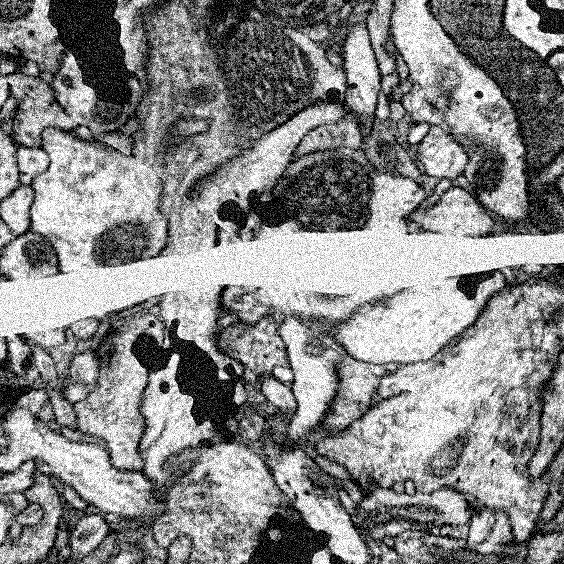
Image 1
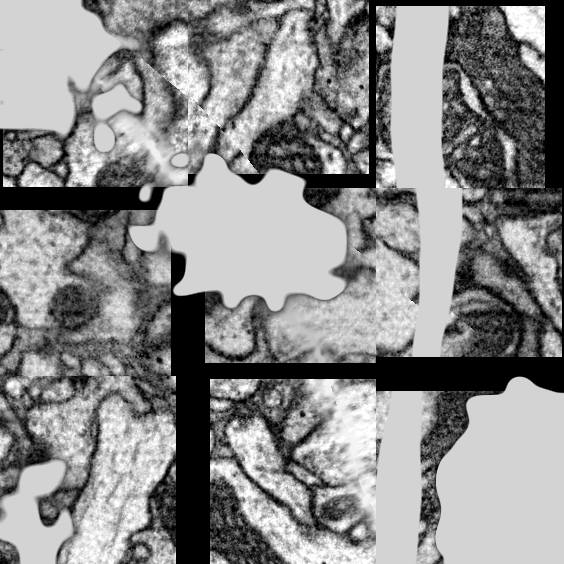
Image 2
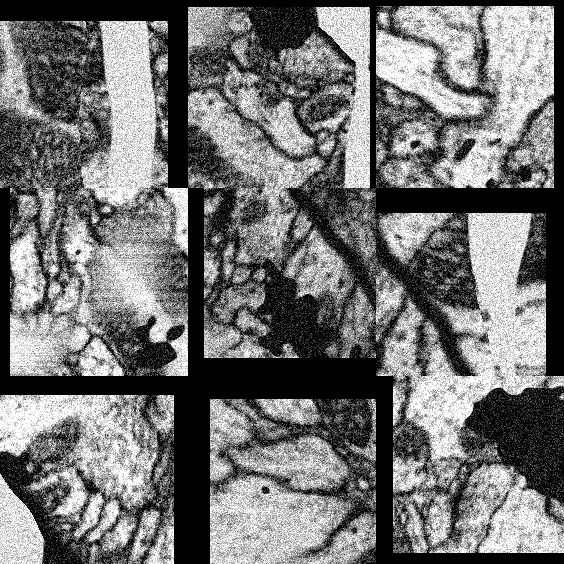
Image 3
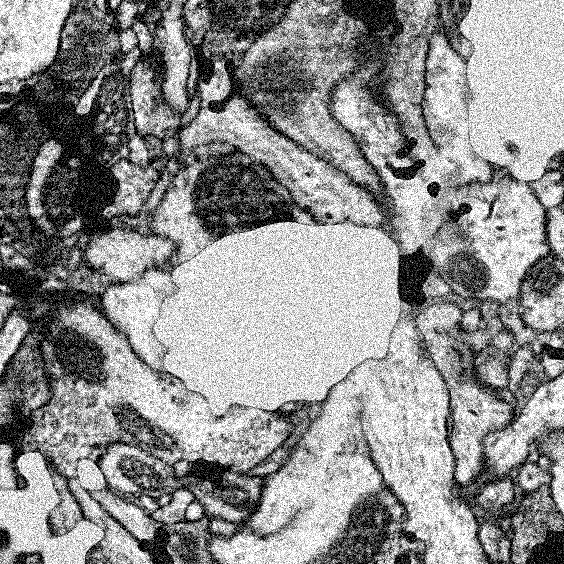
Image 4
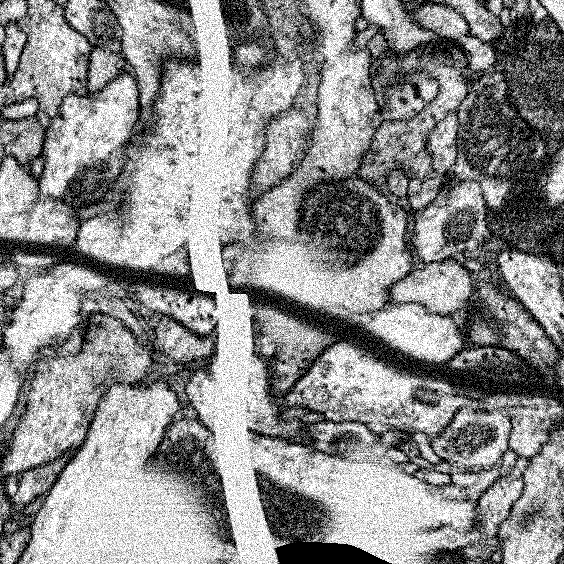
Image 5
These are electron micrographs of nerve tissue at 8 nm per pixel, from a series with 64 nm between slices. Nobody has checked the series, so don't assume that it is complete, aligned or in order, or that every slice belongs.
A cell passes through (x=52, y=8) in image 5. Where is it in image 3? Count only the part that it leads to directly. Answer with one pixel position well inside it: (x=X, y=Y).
(x=265, y=218)

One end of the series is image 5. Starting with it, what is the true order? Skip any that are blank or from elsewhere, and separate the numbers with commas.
5, 2, 4, 3, 1

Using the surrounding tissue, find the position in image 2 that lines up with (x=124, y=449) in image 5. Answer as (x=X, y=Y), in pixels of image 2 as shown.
(x=132, y=480)

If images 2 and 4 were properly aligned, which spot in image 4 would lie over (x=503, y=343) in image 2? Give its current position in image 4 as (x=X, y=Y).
(x=66, y=365)

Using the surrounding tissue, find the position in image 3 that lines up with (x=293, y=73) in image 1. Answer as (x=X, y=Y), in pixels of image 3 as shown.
(x=69, y=168)

